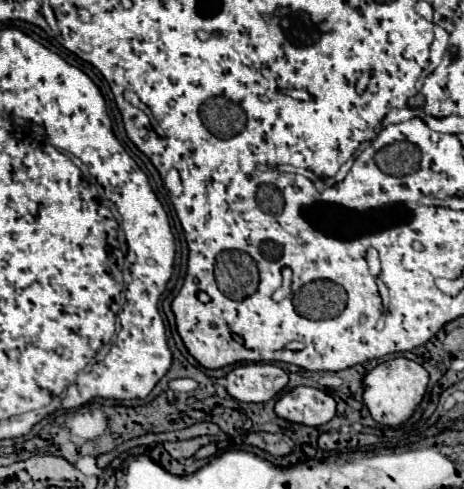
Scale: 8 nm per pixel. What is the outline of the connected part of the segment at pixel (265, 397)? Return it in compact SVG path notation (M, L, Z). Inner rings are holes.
M248 363L232 369L226 381L226 389L234 399L244 403L266 403L286 387L288 375L272 363Z

